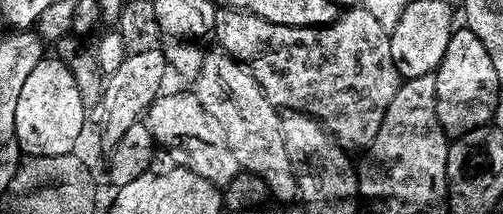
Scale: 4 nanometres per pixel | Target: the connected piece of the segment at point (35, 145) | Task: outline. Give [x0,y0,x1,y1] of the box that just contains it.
[16,56,88,158]

